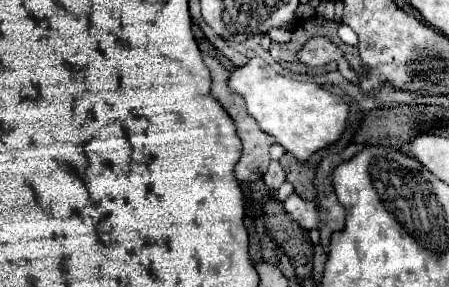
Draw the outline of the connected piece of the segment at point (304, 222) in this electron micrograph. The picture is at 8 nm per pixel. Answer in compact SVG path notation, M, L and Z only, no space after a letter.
M290 195L286 201L284 201L284 209L288 215L292 215L300 227L304 229L316 229L318 223L320 223L320 217L318 217L318 209L316 209L316 203L314 201L306 201L302 199L300 195Z

